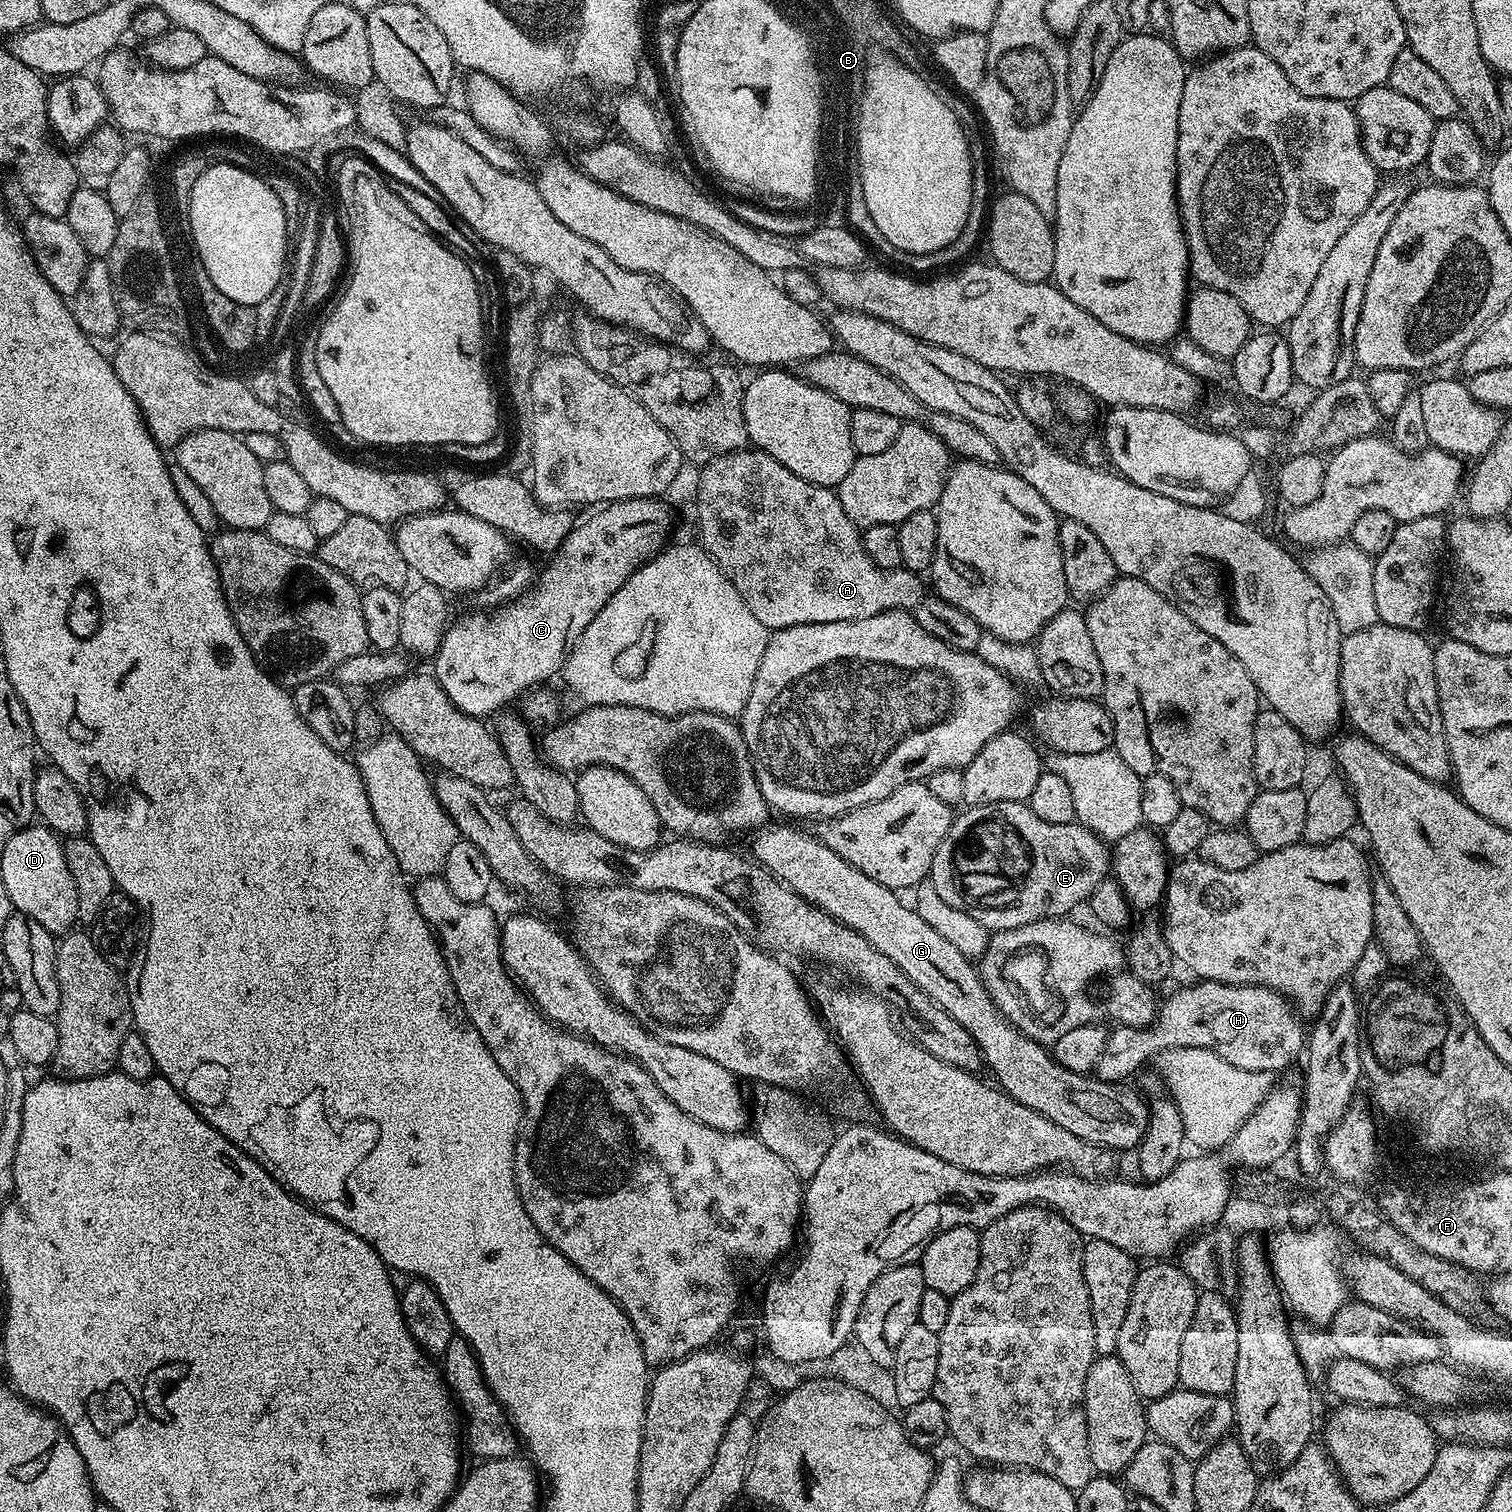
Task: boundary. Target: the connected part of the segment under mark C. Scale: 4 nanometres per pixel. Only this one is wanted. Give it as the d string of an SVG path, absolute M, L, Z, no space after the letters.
M638 498L637 500L616 500L612 504L603 505L585 524L577 523L572 529L572 533L567 536L556 549L551 557L552 562L545 568L544 573L539 573L538 579L534 586L529 587L523 596L517 596L515 600L497 607L495 610L480 610L484 612L476 612L473 616L464 616L460 621L453 623L451 627L444 633L444 638L440 642L440 647L434 653L434 661L436 660L436 669L434 675L436 681L442 686L442 690L446 692L450 698L450 702L454 706L458 706L458 710L462 710L468 716L478 716L481 718L491 717L493 714L499 713L501 709L512 699L523 697L529 690L535 689L543 680L548 680L552 675L559 673L564 667L564 661L568 659L569 651L573 644L576 643L578 637L584 633L586 626L590 626L590 622L594 622L594 618L602 610L602 606L606 606L606 602L610 602L610 598L614 598L614 594L618 594L620 587L631 578L635 572L647 564L657 552L661 551L669 543L668 531L672 528L672 512L664 505L665 501L660 498Z

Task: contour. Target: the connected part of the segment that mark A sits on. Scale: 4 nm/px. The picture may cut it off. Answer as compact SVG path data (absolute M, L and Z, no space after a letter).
M755 446L740 449L738 452L722 454L714 458L708 464L699 469L700 481L696 484L696 524L700 527L699 543L705 552L710 554L712 561L718 565L730 578L730 582L742 594L746 606L750 606L754 618L762 622L770 630L789 628L790 626L802 626L803 624L821 624L822 622L846 622L858 618L874 618L874 614L883 612L898 612L901 610L914 610L918 602L922 602L926 595L926 589L919 575L909 572L907 568L879 568L870 558L870 554L864 548L864 538L861 529L842 510L842 502L839 495L831 488L823 488L814 482L806 482L806 478L798 478L782 462L778 462L770 454L761 452Z

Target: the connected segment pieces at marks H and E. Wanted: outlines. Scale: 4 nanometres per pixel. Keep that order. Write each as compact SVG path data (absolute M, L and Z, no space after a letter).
M1200 980L1196 982L1193 988L1180 988L1168 1001L1161 1003L1158 1008L1158 1015L1153 1019L1152 1023L1147 1027L1113 1027L1108 1033L1106 1038L1106 1046L1102 1050L1102 1058L1098 1058L1094 1069L1094 1076L1097 1080L1103 1080L1105 1082L1124 1082L1131 1072L1139 1070L1140 1066L1144 1063L1151 1061L1155 1057L1157 1052L1165 1052L1171 1048L1205 1048L1210 1050L1214 1054L1218 1054L1226 1062L1230 1062L1230 1066L1238 1066L1242 1070L1258 1070L1259 1072L1270 1072L1273 1074L1279 1074L1296 1055L1301 1055L1302 1049L1306 1044L1306 1028L1302 1025L1301 1017L1298 1015L1295 1008L1292 1007L1290 1001L1280 993L1275 992L1272 988L1264 988L1261 984L1223 984L1222 982L1214 982L1213 980Z
M990 802L989 804L977 804L969 807L968 812L964 812L953 819L950 830L946 834L946 838L942 838L942 842L938 846L938 850L934 854L934 862L930 873L930 885L936 891L936 896L944 904L949 904L952 908L957 908L960 912L965 912L972 920L977 920L982 927L988 928L992 932L1001 932L1002 930L1010 930L1018 926L1026 926L1033 924L1039 920L1049 918L1064 918L1069 915L1071 908L1076 908L1079 904L1083 905L1091 896L1093 890L1106 879L1110 872L1110 848L1105 841L1099 836L1095 836L1088 828L1075 822L1071 824L1051 824L1038 818L1038 814L1034 814L1031 806L1024 802Z

